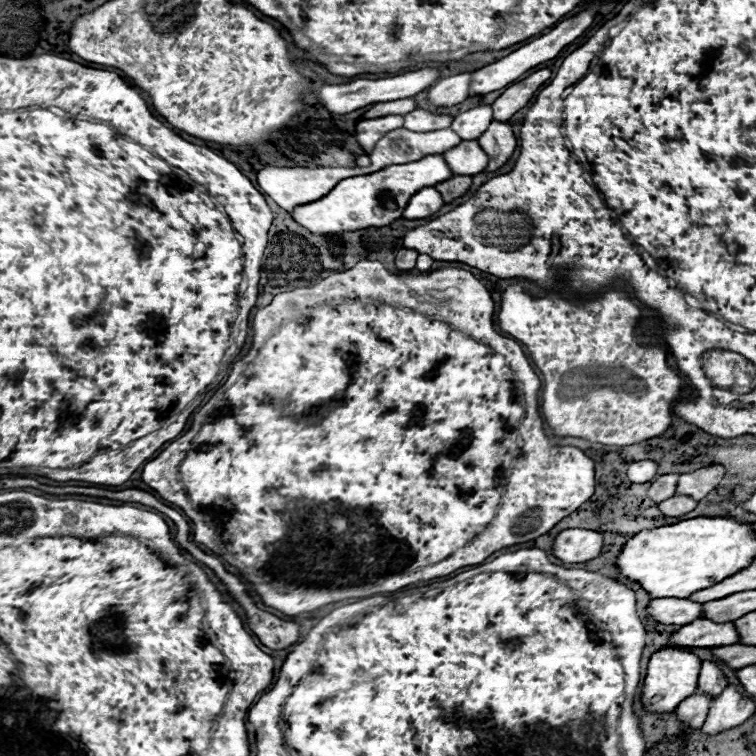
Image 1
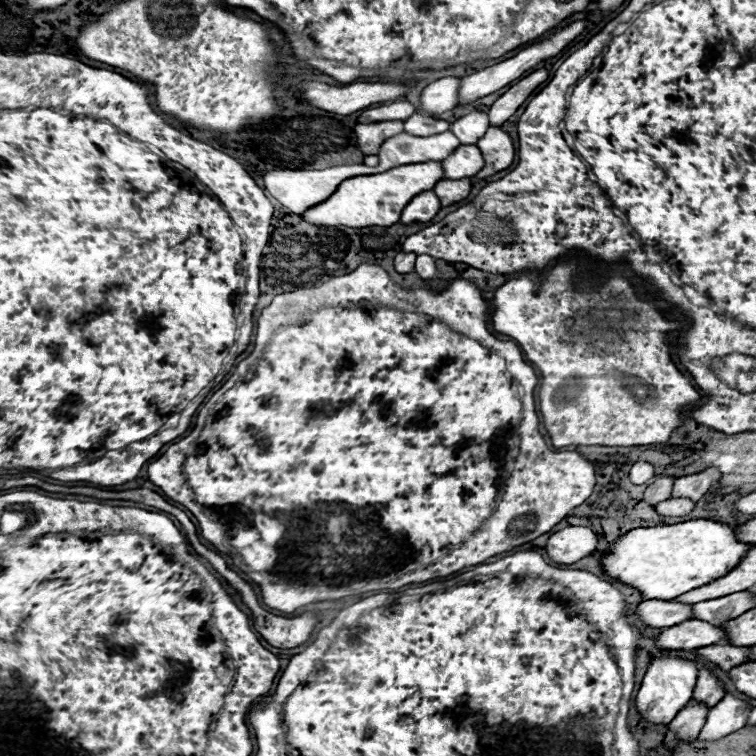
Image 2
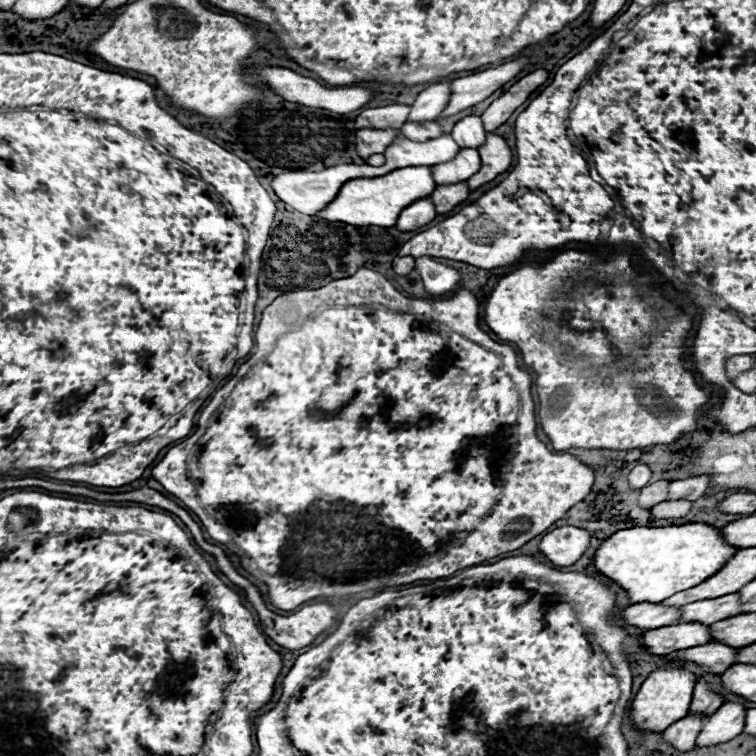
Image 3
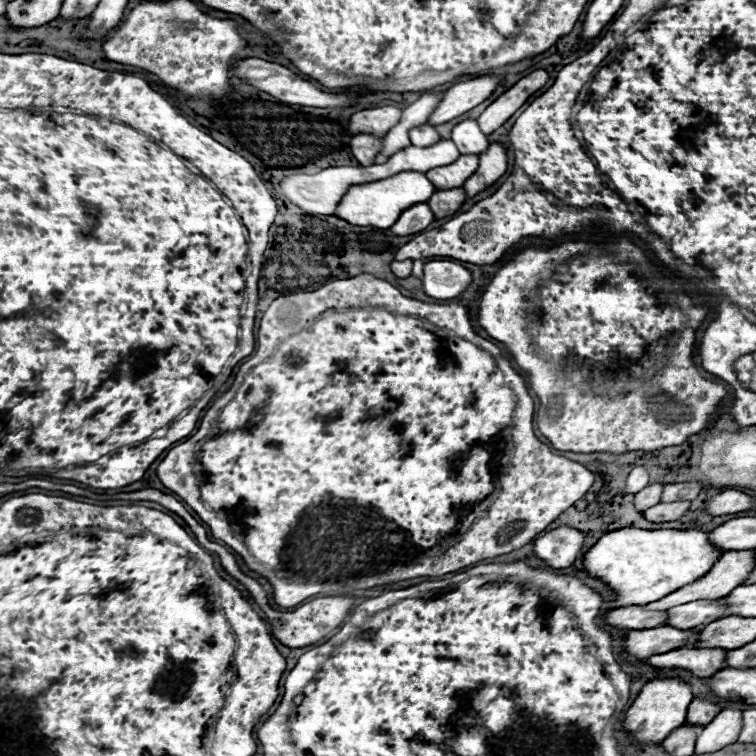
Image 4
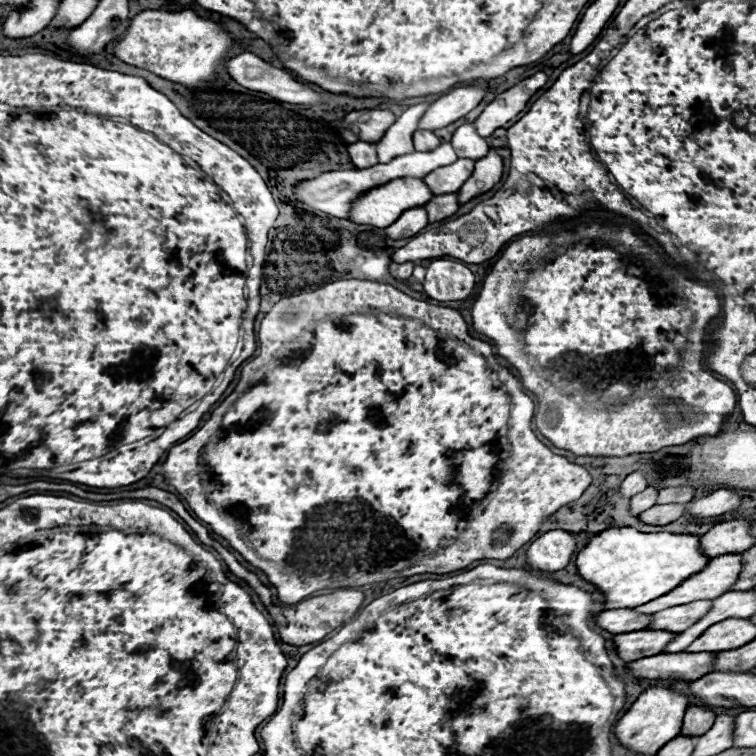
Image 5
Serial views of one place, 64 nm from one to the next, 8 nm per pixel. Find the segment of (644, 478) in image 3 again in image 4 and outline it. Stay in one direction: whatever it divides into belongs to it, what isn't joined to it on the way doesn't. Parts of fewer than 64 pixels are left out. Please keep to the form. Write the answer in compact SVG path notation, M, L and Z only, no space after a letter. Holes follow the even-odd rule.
M638 466L638 468L634 468L634 470L628 474L624 492L626 492L626 494L636 494L636 492L640 492L644 486L648 486L648 474L646 474L646 468L644 468L644 466Z

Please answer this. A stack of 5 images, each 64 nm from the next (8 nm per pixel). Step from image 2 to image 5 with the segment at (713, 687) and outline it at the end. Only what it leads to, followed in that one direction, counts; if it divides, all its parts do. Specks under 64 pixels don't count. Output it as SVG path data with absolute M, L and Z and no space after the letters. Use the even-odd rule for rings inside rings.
M692 706L686 710L684 716L684 724L682 724L682 734L688 736L700 736L706 734L712 728L714 722L714 710L712 708L704 708L704 706Z

